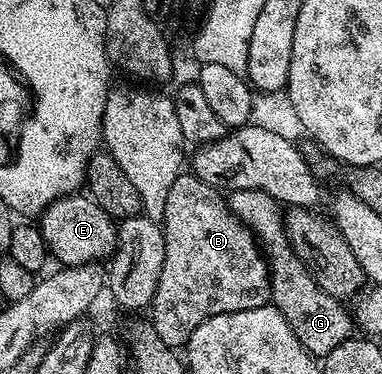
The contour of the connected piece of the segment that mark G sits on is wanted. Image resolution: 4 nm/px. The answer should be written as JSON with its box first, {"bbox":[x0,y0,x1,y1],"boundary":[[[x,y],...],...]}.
{"bbox":[228,191,356,357],"boundary":[[[232,191],[228,195],[228,206],[230,212],[236,215],[247,229],[254,232],[270,269],[270,303],[282,314],[284,321],[288,321],[288,325],[292,329],[292,333],[296,333],[300,345],[304,345],[304,349],[308,349],[310,355],[324,357],[328,353],[332,353],[332,349],[336,349],[336,345],[351,338],[356,324],[347,304],[341,299],[324,293],[324,289],[320,289],[320,285],[312,277],[310,270],[300,261],[300,257],[296,257],[296,253],[288,241],[283,204],[277,203],[271,195],[263,191]]]}

